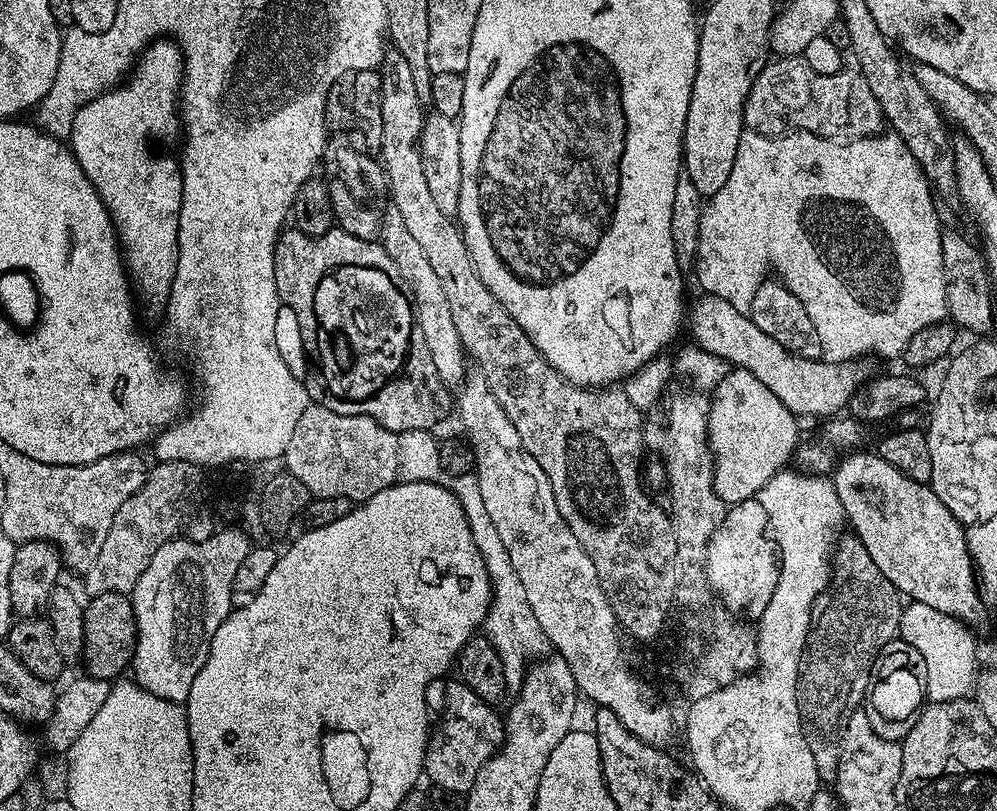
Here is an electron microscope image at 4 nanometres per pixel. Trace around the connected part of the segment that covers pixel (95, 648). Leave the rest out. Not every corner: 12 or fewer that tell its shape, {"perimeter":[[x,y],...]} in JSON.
{"perimeter":[[132,601],[84,604],[83,671],[115,681],[136,649]]}

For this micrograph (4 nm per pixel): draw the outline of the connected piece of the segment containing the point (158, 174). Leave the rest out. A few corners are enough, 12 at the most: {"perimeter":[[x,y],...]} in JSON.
{"perimeter":[[153,40],[70,120],[131,287],[178,270],[184,53]]}

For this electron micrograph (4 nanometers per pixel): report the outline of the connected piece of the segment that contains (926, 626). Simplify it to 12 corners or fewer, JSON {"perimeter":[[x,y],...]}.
{"perimeter":[[903,605],[899,639],[926,661],[931,703],[965,699],[977,637],[934,606]]}

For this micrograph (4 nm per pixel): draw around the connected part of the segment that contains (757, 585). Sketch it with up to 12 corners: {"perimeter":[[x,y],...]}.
{"perimeter":[[733,504],[708,543],[708,584],[759,621],[780,557],[766,510]]}

